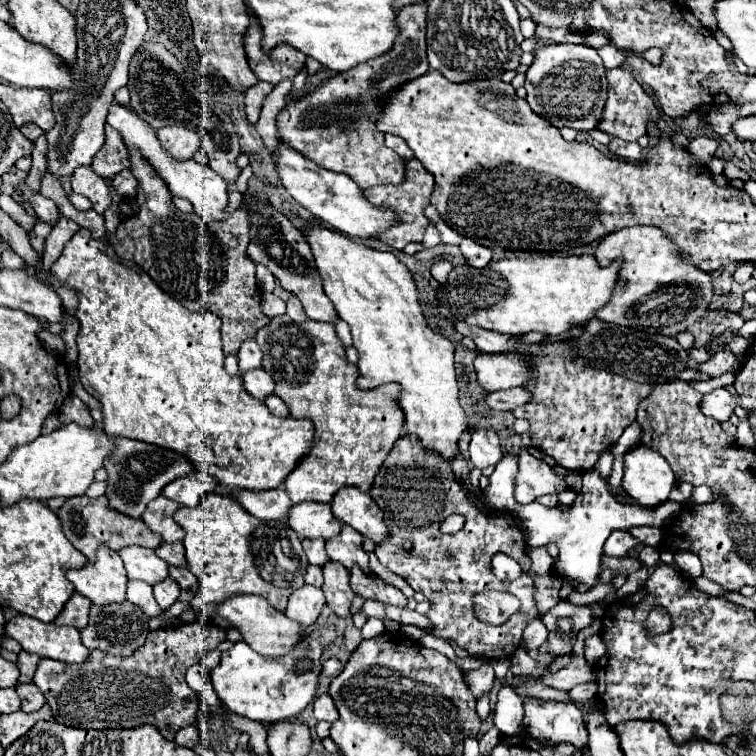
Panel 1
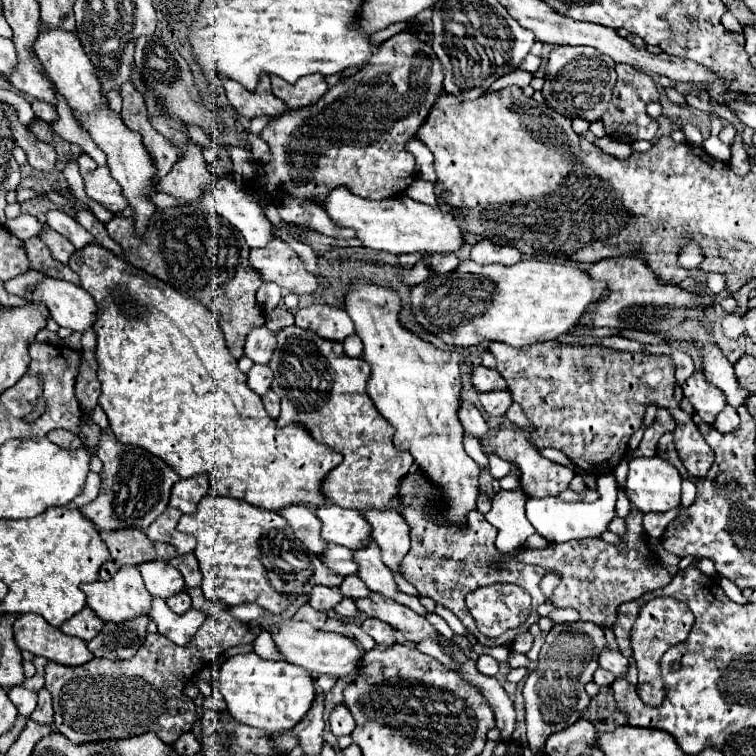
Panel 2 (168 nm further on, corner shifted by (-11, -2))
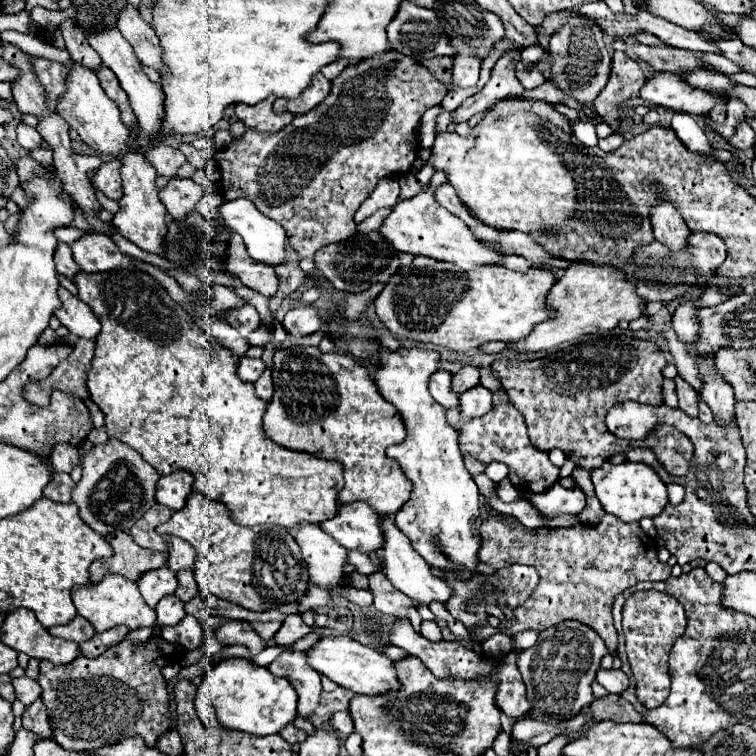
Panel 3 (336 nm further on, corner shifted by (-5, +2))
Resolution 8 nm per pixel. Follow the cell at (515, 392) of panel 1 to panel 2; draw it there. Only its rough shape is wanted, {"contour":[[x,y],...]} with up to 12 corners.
{"contour":[[507,390],[479,394],[489,416],[503,416],[513,400]]}

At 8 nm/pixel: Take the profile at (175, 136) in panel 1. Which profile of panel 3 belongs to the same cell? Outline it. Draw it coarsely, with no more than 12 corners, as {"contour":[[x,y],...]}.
{"contour":[[173,178],[159,192],[167,212],[181,220],[195,210],[205,188]]}

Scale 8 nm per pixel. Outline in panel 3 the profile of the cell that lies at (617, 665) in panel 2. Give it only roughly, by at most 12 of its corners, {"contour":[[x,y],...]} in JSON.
{"contour":[[599,670],[597,682],[613,694],[629,686],[623,670]]}

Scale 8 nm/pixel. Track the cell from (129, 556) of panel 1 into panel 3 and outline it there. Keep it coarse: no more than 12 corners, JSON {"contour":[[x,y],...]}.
{"contour":[[167,566],[141,576],[139,590],[151,608],[175,592],[177,578]]}

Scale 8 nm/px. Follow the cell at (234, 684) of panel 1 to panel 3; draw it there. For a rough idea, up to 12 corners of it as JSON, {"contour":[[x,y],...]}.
{"contour":[[247,658],[213,666],[197,708],[221,726],[277,734],[297,716],[289,680]]}

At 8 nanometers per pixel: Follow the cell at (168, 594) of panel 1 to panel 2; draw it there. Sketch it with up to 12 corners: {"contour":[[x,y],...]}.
{"contour":[[185,590],[167,600],[175,614],[191,608],[191,598]]}

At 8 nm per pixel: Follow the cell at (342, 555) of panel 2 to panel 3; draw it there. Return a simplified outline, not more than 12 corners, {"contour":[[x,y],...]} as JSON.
{"contour":[[349,552],[349,564],[361,574],[377,570],[363,552]]}

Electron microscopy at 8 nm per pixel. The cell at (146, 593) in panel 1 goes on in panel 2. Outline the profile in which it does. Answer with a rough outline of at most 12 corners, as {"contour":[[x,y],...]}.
{"contour":[[153,600],[149,616],[159,634],[187,644],[207,618],[193,610],[177,616],[163,600]]}

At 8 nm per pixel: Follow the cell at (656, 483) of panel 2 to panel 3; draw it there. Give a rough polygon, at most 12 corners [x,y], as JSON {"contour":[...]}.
{"contour":[[605,462],[591,472],[605,512],[625,522],[669,502],[643,462]]}

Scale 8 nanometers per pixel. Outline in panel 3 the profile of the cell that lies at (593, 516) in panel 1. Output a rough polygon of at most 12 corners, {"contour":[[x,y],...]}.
{"contour":[[551,486],[549,492],[525,494],[547,520],[579,516],[585,508],[581,488]]}

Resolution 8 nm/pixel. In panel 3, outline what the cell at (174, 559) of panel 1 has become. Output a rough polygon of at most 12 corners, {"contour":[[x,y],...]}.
{"contour":[[193,570],[177,572],[175,596],[183,602],[197,594]]}

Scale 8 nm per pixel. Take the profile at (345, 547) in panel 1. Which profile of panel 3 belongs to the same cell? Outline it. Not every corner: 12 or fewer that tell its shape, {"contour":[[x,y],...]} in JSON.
{"contour":[[377,552],[369,558],[377,572],[369,578],[373,606],[391,618],[409,618],[419,630],[413,600],[397,592],[383,574]]}

